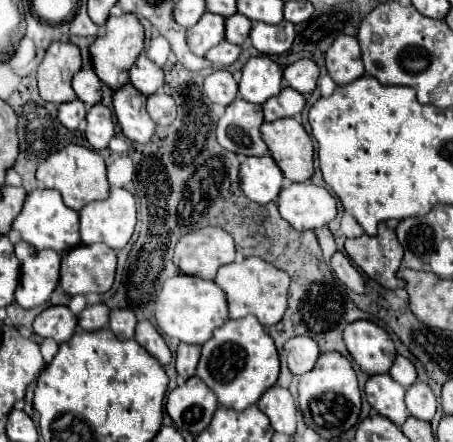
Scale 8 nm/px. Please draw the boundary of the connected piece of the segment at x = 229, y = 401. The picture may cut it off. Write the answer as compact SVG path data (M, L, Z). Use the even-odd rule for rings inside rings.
M255 316L243 320L229 320L213 332L213 338L203 344L203 354L197 366L197 376L213 388L217 402L225 408L245 410L277 382L279 378L279 354Z

